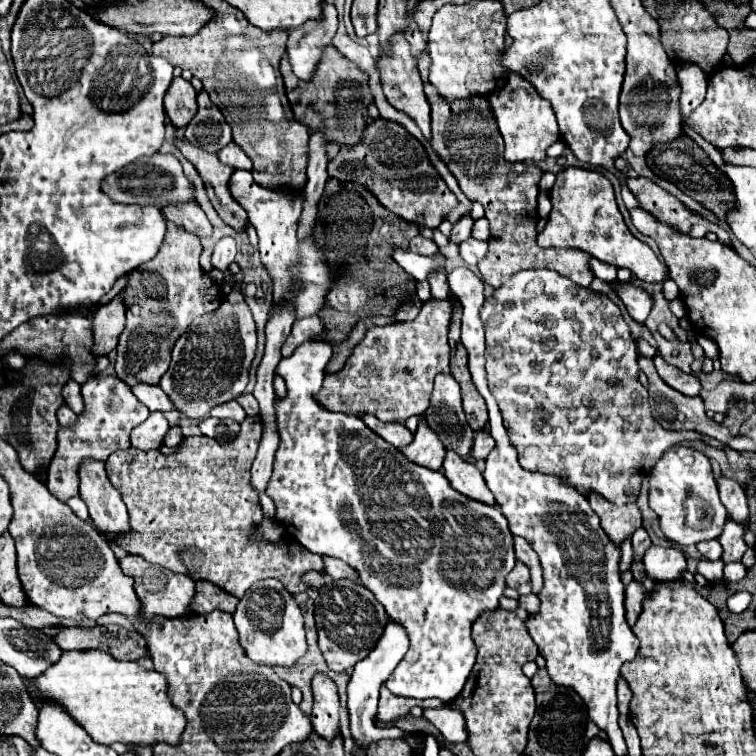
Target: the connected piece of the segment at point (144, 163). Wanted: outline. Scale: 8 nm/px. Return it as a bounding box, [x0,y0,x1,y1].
[101,153,195,205]

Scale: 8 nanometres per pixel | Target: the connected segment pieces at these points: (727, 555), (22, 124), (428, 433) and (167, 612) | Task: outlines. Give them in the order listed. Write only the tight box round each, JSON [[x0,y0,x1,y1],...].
[[719,519,747,563],[3,115,33,131],[401,419,445,469],[119,555,195,619]]

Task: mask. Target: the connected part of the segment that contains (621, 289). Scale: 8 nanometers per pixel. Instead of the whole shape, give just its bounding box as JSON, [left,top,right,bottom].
[609,281,653,323]

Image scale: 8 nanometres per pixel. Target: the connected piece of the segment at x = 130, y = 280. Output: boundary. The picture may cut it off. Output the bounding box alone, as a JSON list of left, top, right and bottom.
[115,221,223,385]

